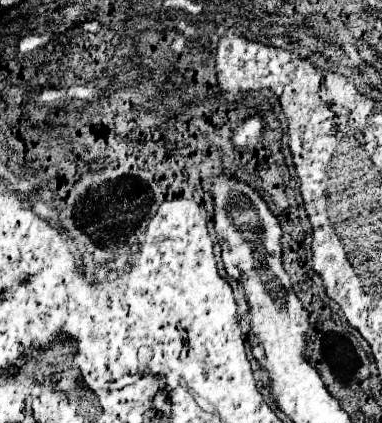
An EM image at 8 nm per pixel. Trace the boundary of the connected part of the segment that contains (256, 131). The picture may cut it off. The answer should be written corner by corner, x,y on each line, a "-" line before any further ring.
251,116
239,128
233,132
233,144
237,148
257,148
261,144
261,134
263,134
263,120
261,116

